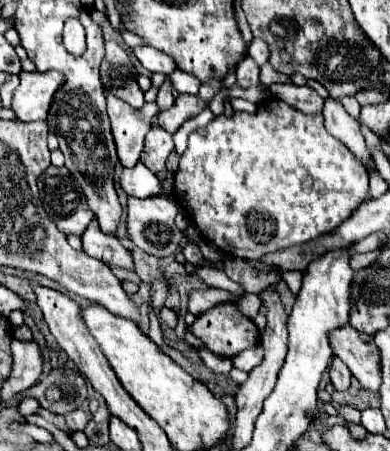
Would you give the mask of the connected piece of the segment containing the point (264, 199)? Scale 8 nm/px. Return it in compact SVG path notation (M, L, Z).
M271 99L257 113L237 111L233 117L219 115L207 127L193 131L189 135L189 147L179 159L175 187L181 193L187 213L207 241L225 251L225 239L231 255L251 261L333 231L365 201L369 175L361 161L327 133L321 113L305 115L283 101Z

